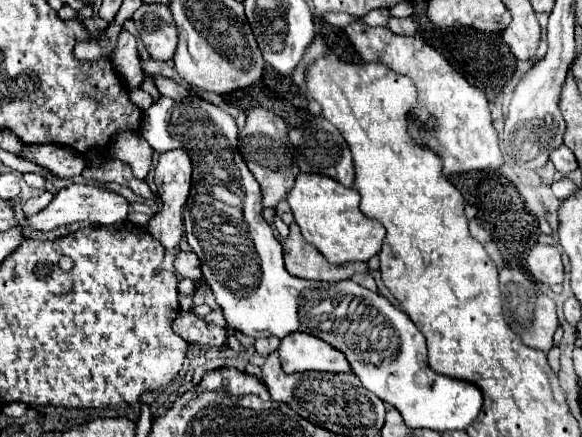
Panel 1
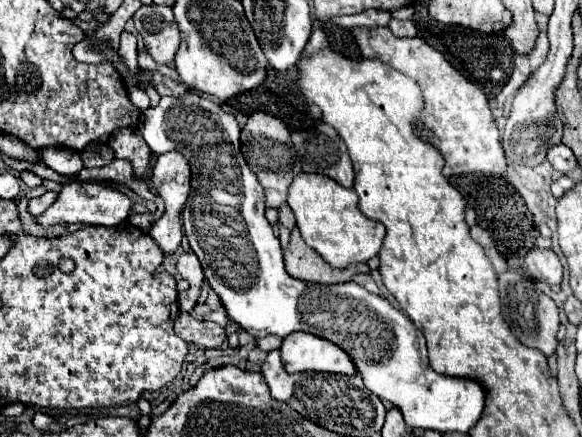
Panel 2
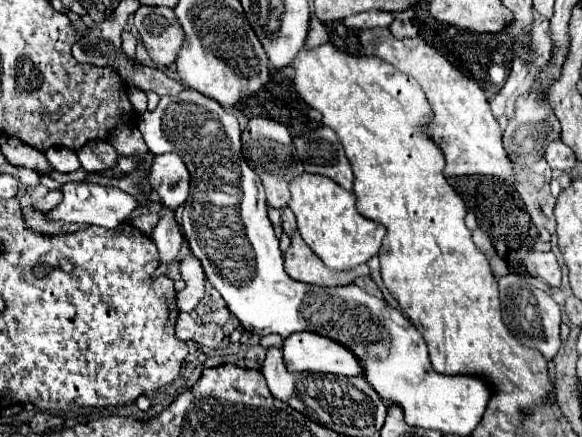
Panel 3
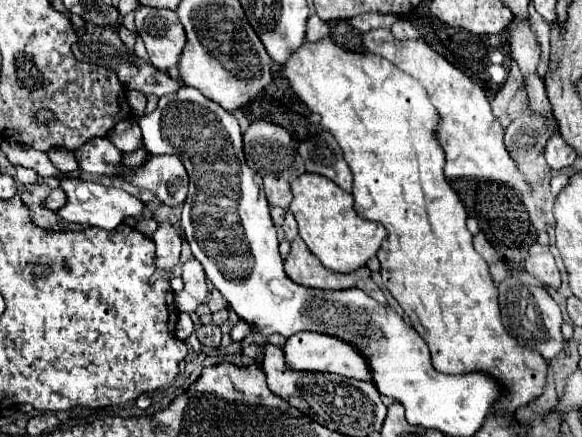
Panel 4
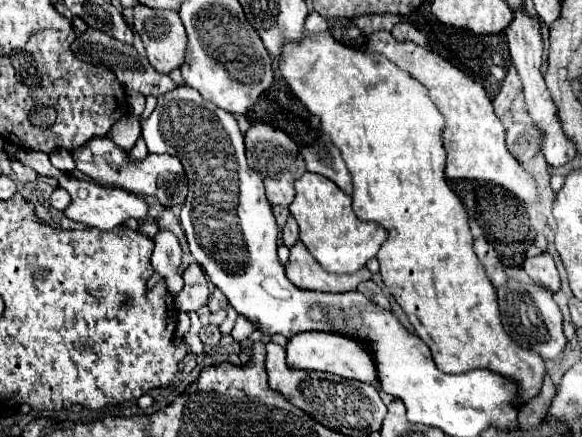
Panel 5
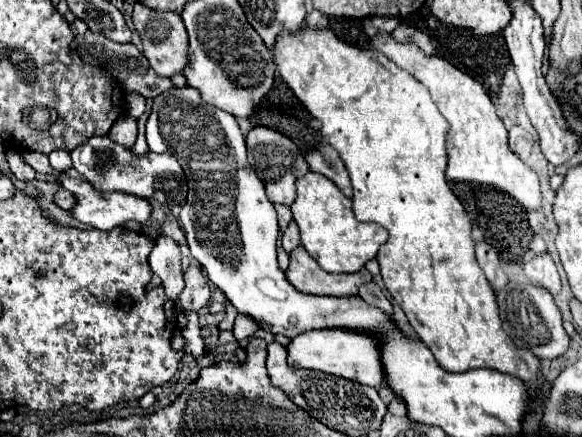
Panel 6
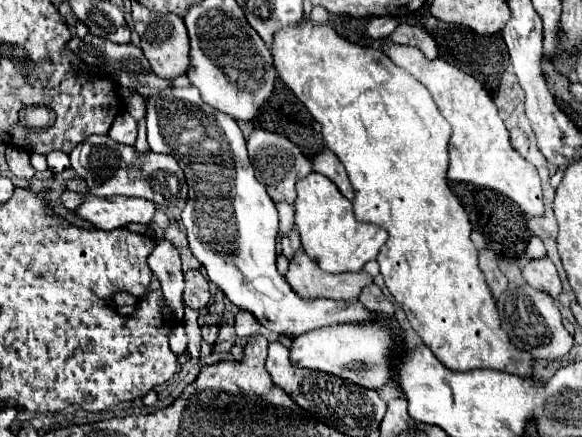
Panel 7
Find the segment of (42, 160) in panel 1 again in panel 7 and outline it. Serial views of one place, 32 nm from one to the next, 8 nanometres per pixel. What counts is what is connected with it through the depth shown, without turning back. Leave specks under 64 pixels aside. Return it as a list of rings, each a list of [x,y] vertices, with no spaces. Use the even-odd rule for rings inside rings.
[[[58,150],[50,152],[50,168],[52,168],[56,174],[58,174],[58,172],[64,172],[66,168],[70,168],[70,158],[68,158],[68,154],[58,152]]]

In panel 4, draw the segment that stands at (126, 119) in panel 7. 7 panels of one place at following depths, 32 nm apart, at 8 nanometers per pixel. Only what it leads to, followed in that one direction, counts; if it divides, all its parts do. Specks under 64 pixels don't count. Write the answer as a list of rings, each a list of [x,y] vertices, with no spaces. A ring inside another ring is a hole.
[[[132,116],[132,118],[126,118],[126,120],[120,120],[108,134],[108,138],[112,140],[112,144],[128,154],[132,150],[136,150],[140,144],[142,144],[142,132],[138,128],[138,118]]]

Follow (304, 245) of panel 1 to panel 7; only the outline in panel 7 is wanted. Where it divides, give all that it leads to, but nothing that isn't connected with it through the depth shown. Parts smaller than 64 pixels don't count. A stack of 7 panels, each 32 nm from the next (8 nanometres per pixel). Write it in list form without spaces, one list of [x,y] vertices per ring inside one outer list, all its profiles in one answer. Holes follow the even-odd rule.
[[[300,250],[294,260],[290,260],[290,270],[286,274],[286,282],[294,288],[298,296],[304,300],[342,300],[342,302],[354,302],[360,298],[362,288],[366,284],[372,284],[372,276],[364,270],[352,272],[352,274],[328,274],[322,272],[304,250]]]

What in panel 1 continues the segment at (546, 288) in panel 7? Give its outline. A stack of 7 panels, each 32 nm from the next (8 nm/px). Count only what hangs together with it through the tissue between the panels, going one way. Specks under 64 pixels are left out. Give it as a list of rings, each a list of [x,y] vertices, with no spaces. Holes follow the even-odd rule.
[[[534,246],[526,258],[526,268],[536,282],[560,284],[564,276],[560,252],[554,246]]]

